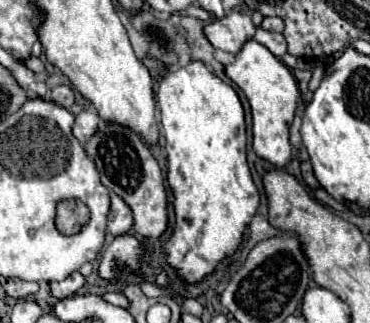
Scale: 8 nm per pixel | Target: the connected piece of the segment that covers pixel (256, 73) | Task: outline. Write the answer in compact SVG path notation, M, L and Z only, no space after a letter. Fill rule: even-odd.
M247 39L241 51L235 55L235 61L225 65L225 75L245 93L251 115L253 115L253 149L259 157L271 161L275 167L283 167L291 161L289 145L289 125L295 117L299 87L291 69L277 59L267 47L255 39Z

